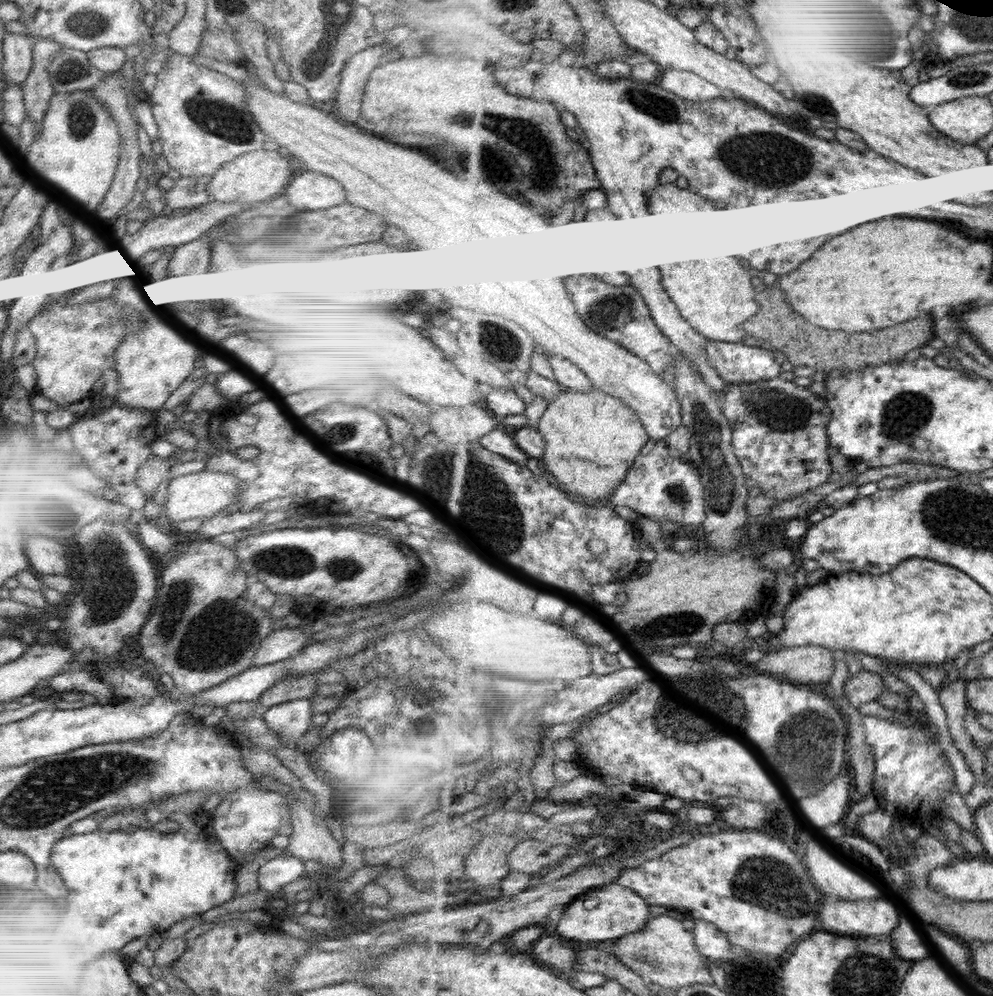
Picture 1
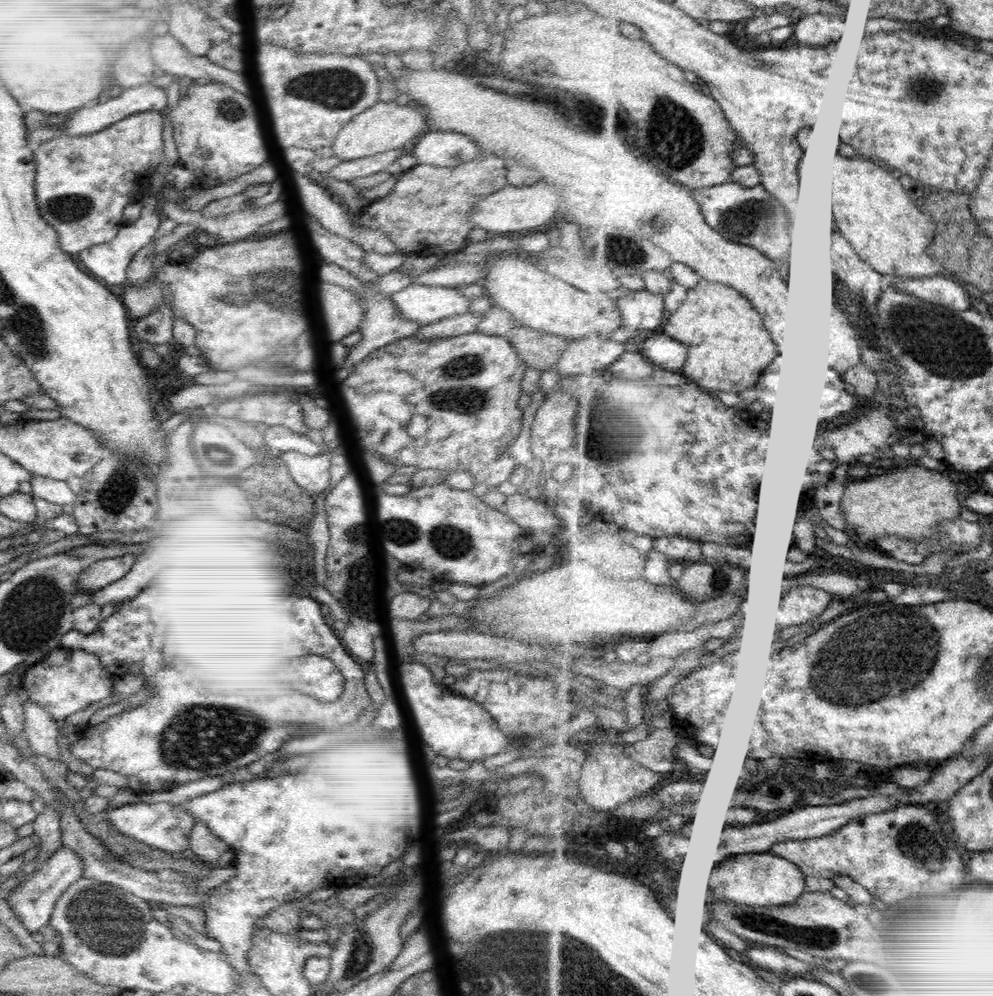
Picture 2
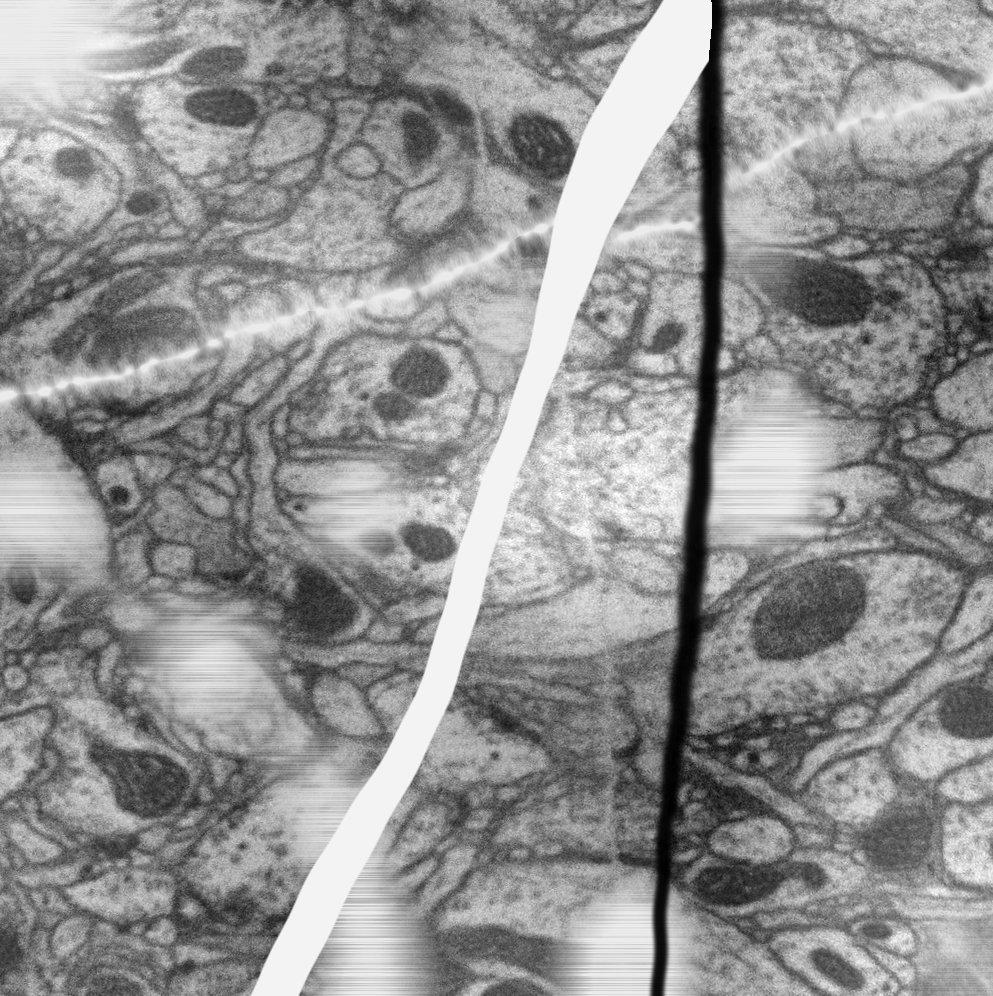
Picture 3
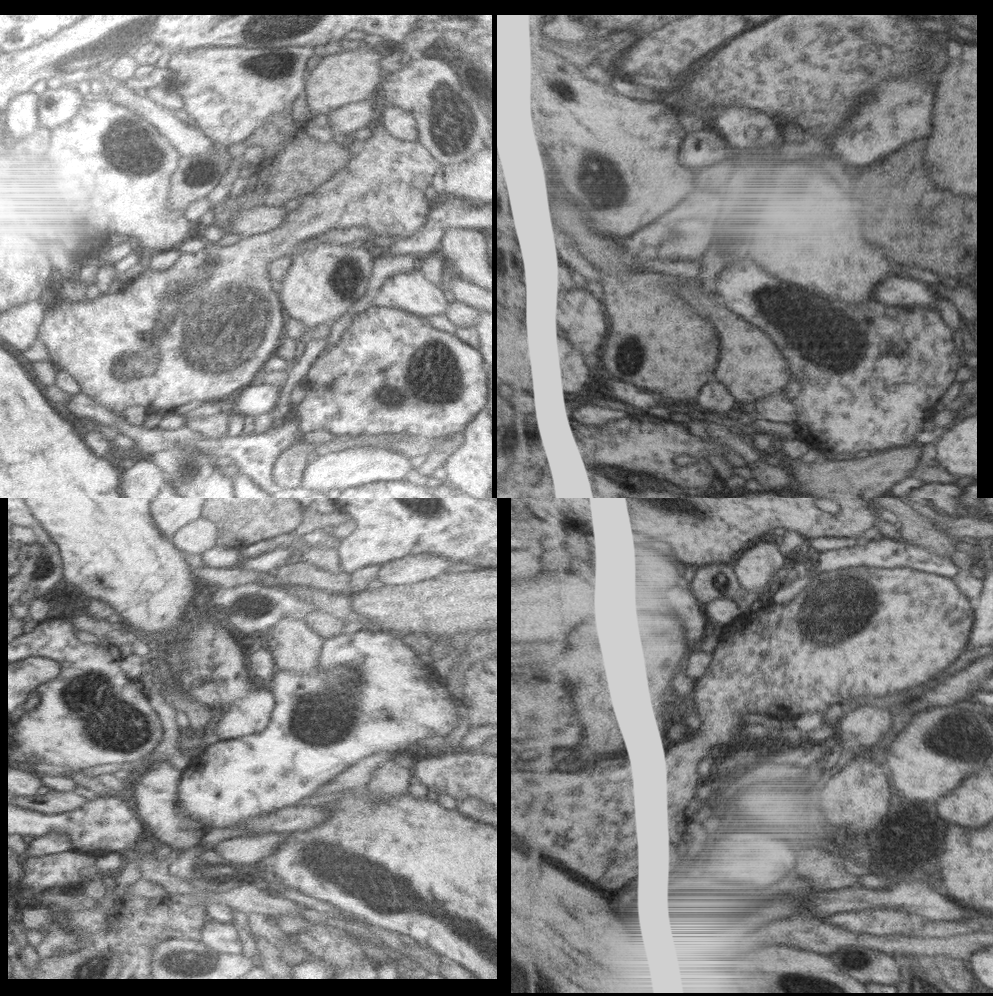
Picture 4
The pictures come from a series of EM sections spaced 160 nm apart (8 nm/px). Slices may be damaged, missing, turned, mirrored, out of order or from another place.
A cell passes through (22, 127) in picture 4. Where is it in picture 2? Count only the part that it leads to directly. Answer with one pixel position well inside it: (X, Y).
(132, 67)

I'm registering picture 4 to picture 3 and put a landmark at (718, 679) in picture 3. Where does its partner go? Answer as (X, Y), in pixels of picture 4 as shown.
(748, 678)

